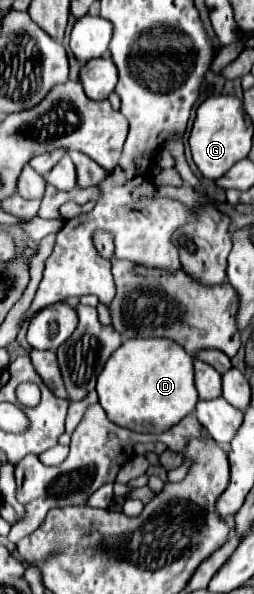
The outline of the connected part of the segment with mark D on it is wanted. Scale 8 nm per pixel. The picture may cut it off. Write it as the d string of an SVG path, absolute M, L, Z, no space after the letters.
M129 338L111 354L97 378L99 404L117 426L159 434L175 426L195 410L195 368L193 358L167 338Z

